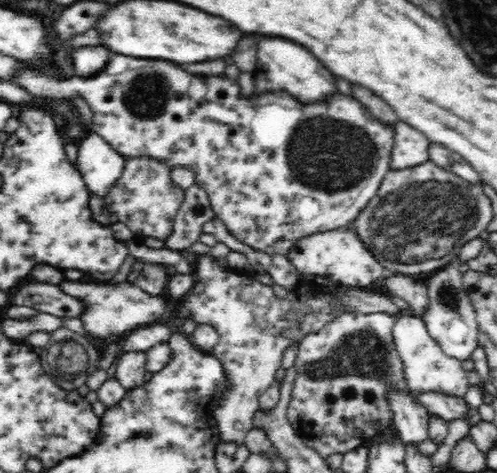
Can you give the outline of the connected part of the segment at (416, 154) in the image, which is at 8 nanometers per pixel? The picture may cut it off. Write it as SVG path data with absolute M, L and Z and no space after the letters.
M404 122L396 123L394 130L391 169L407 169L429 160L430 140L422 132Z

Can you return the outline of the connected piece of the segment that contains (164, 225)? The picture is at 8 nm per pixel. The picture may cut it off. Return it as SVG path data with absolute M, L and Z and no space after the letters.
M141 155L140 158L124 159L122 174L103 196L110 213L117 214L132 234L154 237L163 242L170 236L173 220L185 199L185 191L172 182L170 167L156 158Z

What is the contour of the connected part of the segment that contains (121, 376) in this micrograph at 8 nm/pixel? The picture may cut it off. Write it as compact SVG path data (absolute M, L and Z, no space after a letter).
M120 351L116 362L115 377L122 383L124 390L132 389L148 380L149 373L145 369L147 351Z

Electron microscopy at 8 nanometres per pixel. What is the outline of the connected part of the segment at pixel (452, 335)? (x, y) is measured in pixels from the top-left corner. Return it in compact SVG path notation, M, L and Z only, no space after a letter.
M446 268L434 275L426 282L430 306L421 318L426 324L431 337L442 347L442 350L458 360L468 360L479 344L479 328L477 316L462 284L463 274L458 268Z

